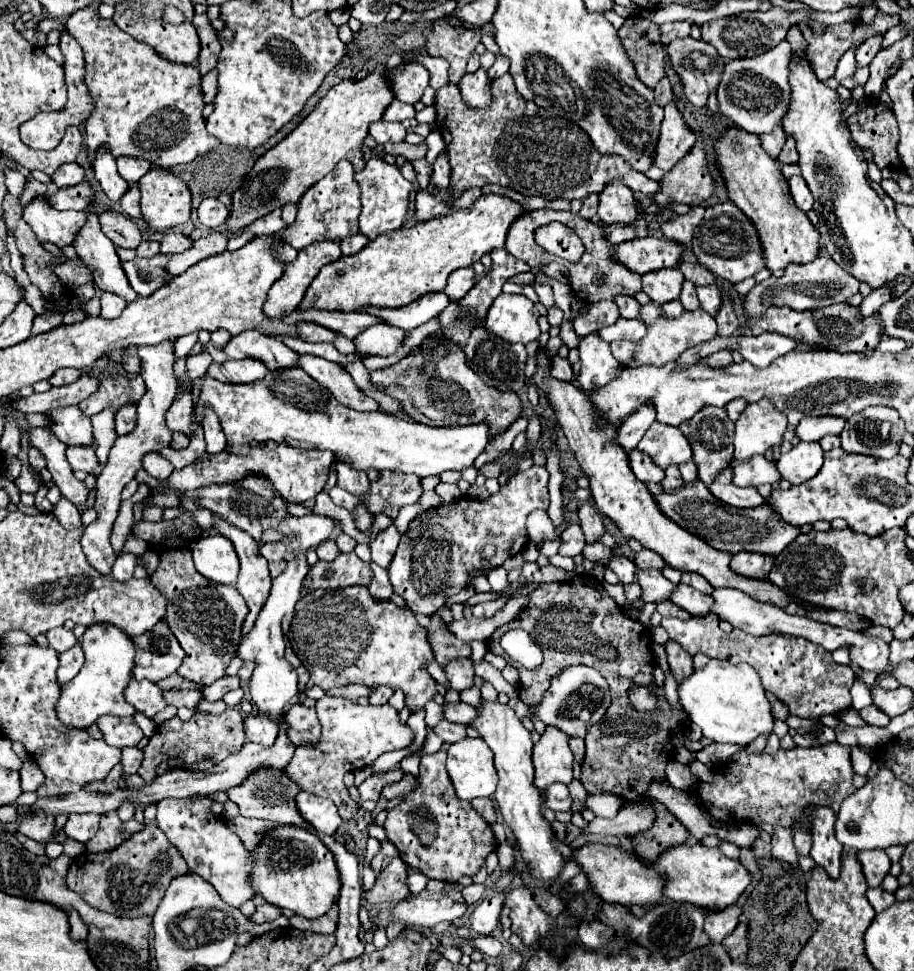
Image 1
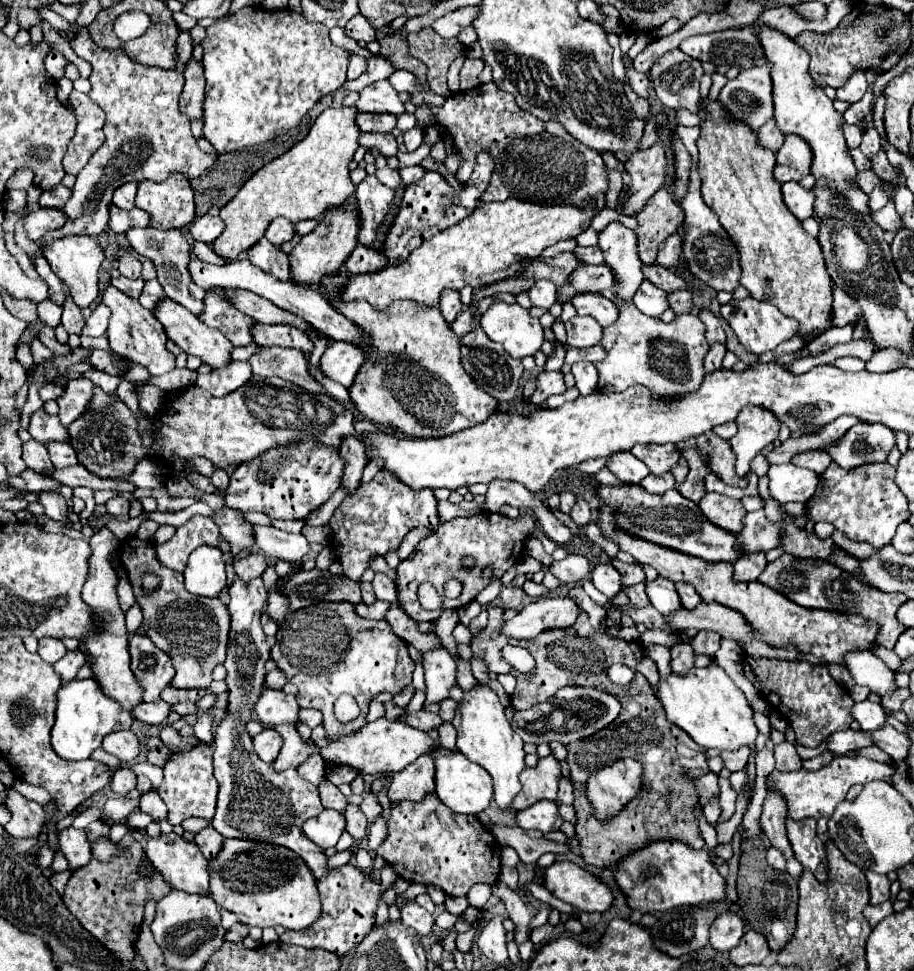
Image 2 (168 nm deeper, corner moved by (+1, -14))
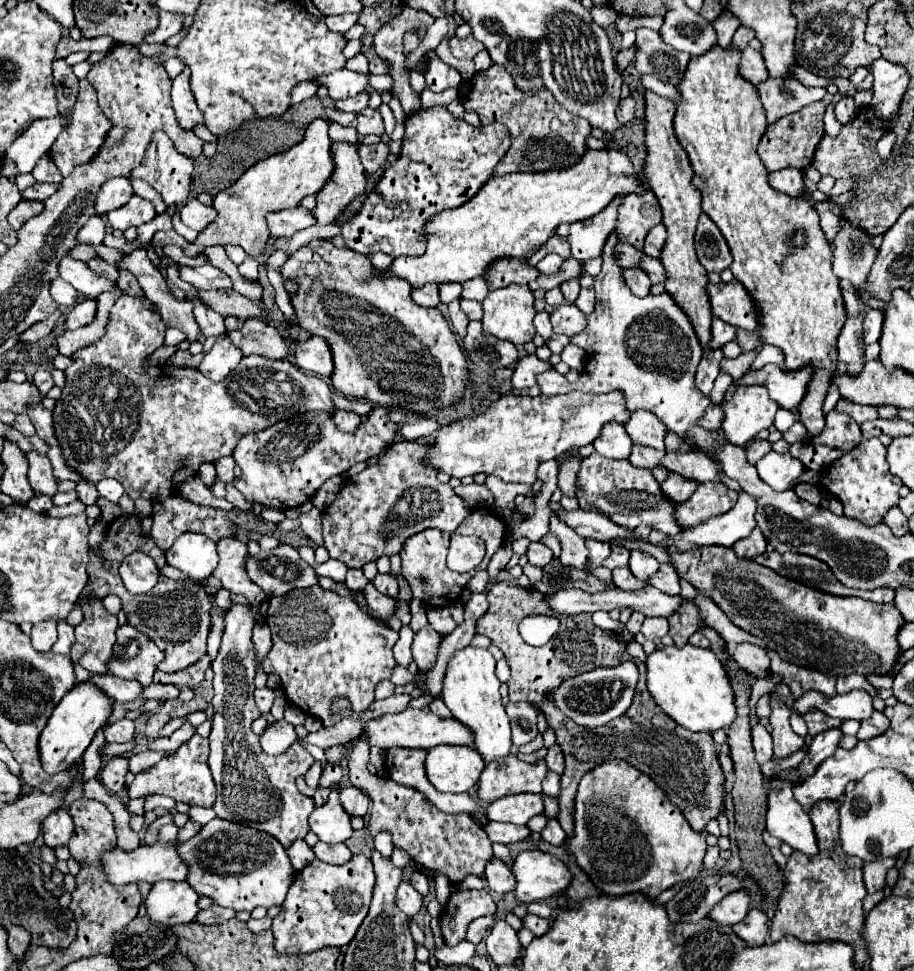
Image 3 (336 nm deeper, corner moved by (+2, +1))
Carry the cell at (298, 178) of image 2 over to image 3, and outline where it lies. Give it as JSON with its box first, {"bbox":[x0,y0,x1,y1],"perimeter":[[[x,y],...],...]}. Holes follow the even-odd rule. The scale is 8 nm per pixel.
{"bbox":[184,117,334,257],"perimeter":[[[322,117],[314,119],[298,145],[294,145],[284,153],[276,153],[254,163],[232,187],[220,191],[214,197],[218,217],[184,251],[190,257],[194,257],[200,255],[204,247],[232,243],[240,245],[248,255],[260,255],[266,247],[266,241],[270,239],[266,227],[266,213],[300,205],[300,201],[306,195],[316,195],[332,177],[334,155],[332,155],[332,139],[328,137],[328,127],[330,127],[328,119]]]}

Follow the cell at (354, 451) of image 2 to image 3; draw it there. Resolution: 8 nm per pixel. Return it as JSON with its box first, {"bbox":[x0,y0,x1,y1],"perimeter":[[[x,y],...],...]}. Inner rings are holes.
{"bbox":[332,411,360,433],"perimeter":[[[336,411],[332,415],[334,423],[338,429],[346,431],[346,433],[356,433],[356,429],[360,427],[360,417],[356,413],[348,413],[348,411]]]}

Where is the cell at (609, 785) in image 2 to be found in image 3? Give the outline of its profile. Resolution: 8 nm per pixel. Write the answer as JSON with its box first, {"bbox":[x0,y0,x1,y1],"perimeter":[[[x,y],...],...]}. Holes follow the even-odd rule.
{"bbox":[564,759,706,899],"perimeter":[[[610,759],[596,769],[588,771],[576,795],[576,837],[568,839],[564,847],[576,857],[578,865],[590,875],[590,879],[612,897],[628,895],[628,893],[642,893],[648,899],[656,899],[662,891],[678,885],[694,881],[704,871],[704,855],[706,855],[706,835],[696,833],[688,821],[682,817],[676,805],[666,801],[666,795],[660,793],[658,785],[642,771],[632,767],[628,761]]]}

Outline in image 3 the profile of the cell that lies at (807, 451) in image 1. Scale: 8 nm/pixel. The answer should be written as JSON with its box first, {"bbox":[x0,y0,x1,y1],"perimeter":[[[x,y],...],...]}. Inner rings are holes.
{"bbox":[756,451,806,491],"perimeter":[[[770,451],[766,457],[762,457],[756,463],[758,475],[764,483],[768,483],[774,491],[790,489],[806,471],[804,463],[788,453],[776,453]]]}

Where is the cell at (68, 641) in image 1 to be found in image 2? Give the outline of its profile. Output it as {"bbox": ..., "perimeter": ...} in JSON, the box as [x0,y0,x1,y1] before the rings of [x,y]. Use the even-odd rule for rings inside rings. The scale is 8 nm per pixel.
{"bbox":[37,638,67,664],"perimeter":[[[43,638],[43,640],[39,640],[39,650],[37,650],[37,652],[39,652],[39,656],[41,656],[45,662],[55,664],[59,658],[65,656],[67,648],[65,648],[63,642],[57,640],[57,638]]]}

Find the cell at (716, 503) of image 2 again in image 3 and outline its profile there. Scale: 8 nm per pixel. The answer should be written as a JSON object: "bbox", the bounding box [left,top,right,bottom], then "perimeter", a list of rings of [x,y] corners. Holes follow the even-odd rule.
{"bbox":[678,481,738,527],"perimeter":[[[722,481],[700,483],[698,491],[678,507],[678,523],[684,527],[700,525],[710,517],[728,513],[738,501],[738,493],[730,491]]]}

